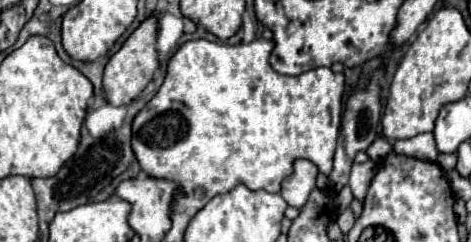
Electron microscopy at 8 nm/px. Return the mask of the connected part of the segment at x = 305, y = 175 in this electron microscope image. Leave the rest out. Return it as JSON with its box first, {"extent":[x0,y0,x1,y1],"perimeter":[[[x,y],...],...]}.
{"extent":[279,159,319,209],"perimeter":[[[305,159],[295,161],[295,173],[291,177],[283,179],[279,195],[287,201],[287,205],[297,207],[297,209],[303,207],[303,203],[307,201],[311,189],[315,187],[317,173],[319,171],[311,161],[305,161]]]}

